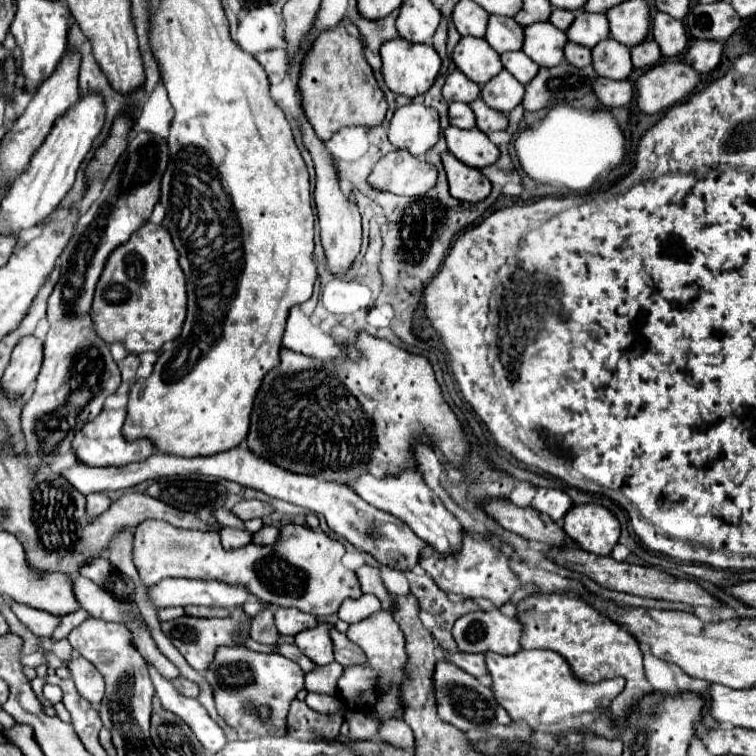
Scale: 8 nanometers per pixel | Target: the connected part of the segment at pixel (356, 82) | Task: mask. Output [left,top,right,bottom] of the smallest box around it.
[299,21,387,141]

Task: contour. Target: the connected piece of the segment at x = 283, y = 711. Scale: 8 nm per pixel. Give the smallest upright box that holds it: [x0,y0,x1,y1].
[205,647,305,739]

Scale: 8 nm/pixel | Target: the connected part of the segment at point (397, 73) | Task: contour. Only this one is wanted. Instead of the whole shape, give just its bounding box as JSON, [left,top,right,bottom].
[381,37,441,97]

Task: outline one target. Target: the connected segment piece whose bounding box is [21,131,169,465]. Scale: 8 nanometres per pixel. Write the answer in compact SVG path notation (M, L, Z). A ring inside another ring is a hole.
M141 131L119 157L99 199L95 199L79 217L73 237L61 253L61 279L55 285L47 307L47 321L51 327L43 343L43 367L37 377L35 393L21 411L25 453L39 453L41 465L53 463L57 455L69 453L75 431L79 431L85 421L97 417L103 409L103 401L115 393L121 383L121 373L109 353L109 345L95 333L91 301L95 283L107 261L107 253L111 253L115 245L127 241L127 237L131 237L131 233L151 217L153 205L159 201L161 177L167 169L167 159L167 141L155 133Z

